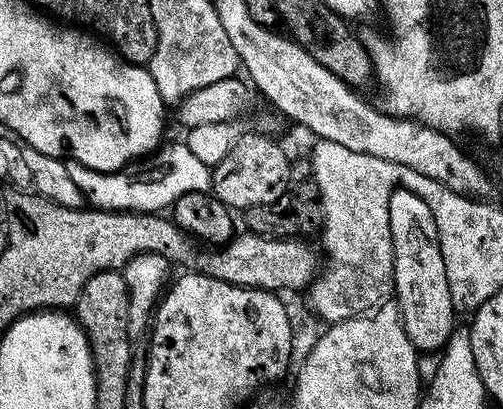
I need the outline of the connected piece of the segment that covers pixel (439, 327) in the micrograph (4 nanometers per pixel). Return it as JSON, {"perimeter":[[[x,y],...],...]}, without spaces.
{"perimeter":[[[398,188],[389,201],[391,220],[391,240],[393,241],[393,292],[395,305],[401,310],[401,319],[413,347],[419,352],[440,351],[455,329],[455,311],[451,300],[451,288],[447,280],[447,268],[443,264],[441,237],[437,231],[437,221],[431,208],[414,190]]]}

